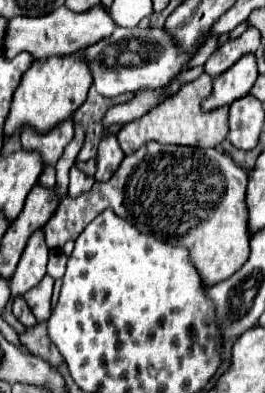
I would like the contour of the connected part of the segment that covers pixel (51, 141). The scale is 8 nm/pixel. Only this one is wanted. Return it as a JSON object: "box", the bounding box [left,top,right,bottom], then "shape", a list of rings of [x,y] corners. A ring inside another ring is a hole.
{"box":[21,118,73,166],"shape":[[[71,118],[55,126],[47,134],[39,134],[33,128],[23,128],[21,144],[27,152],[37,152],[45,166],[55,166],[61,158],[67,144],[73,140],[73,122]]]}

